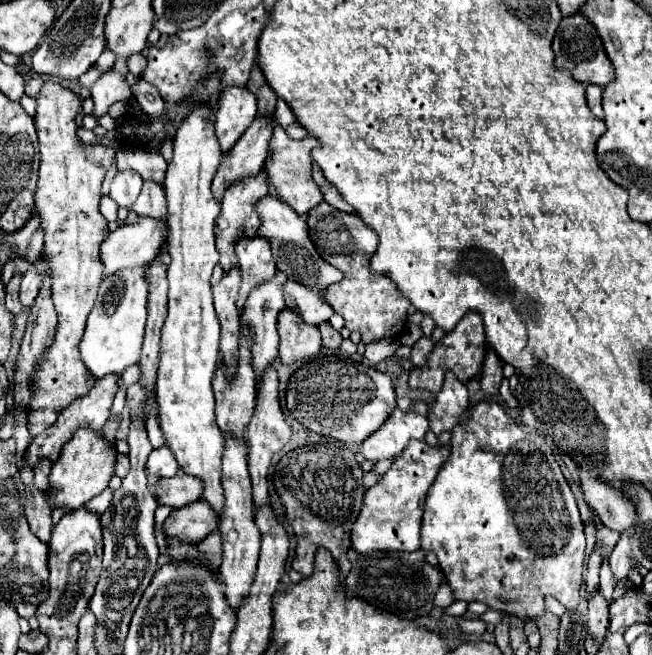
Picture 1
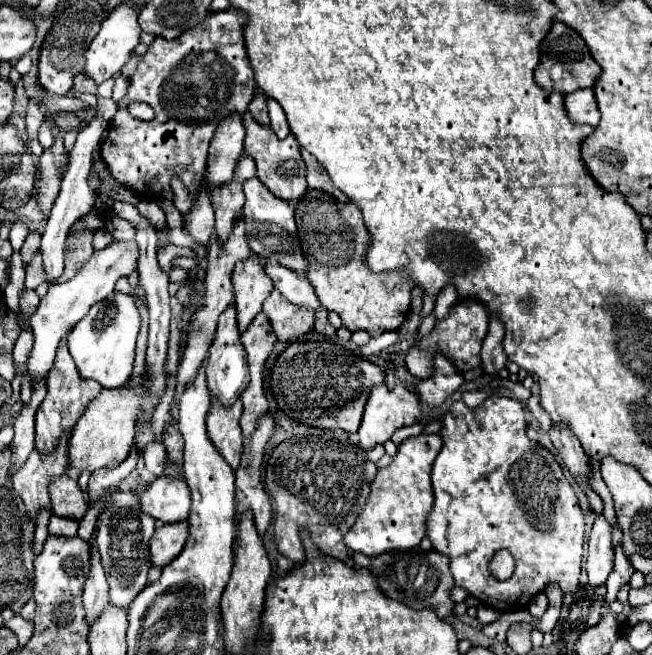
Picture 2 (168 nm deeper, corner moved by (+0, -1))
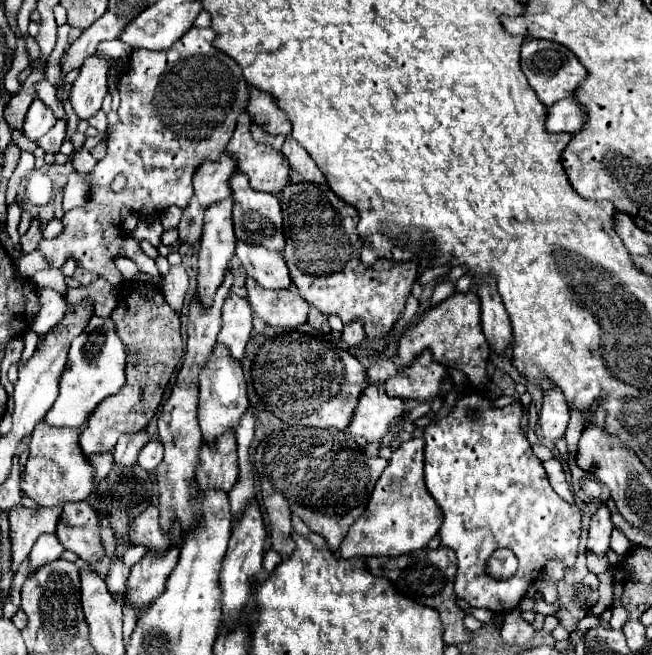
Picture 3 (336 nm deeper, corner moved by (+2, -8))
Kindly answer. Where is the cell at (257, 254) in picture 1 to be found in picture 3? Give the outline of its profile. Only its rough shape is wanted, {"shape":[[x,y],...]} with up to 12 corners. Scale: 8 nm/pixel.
{"shape":[[245,298],[223,304],[223,342],[241,360],[249,342],[253,312]]}

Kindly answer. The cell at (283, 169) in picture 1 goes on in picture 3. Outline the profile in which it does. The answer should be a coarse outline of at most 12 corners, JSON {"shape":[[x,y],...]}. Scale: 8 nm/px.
{"shape":[[243,112],[227,152],[251,188],[279,194],[291,184],[281,150],[257,144]]}

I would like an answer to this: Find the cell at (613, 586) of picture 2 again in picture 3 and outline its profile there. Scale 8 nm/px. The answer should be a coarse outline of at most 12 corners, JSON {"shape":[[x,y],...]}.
{"shape":[[615,530],[610,546],[615,553],[626,553],[631,542],[621,530]]}

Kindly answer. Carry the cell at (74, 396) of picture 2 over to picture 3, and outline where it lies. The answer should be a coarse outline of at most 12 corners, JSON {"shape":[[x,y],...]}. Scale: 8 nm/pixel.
{"shape":[[41,420],[21,490],[39,506],[87,500],[79,426]]}

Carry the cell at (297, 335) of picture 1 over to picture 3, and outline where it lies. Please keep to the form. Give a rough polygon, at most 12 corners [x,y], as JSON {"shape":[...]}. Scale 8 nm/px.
{"shape":[[247,278],[247,300],[267,326],[297,330],[309,304],[297,288],[273,292]]}

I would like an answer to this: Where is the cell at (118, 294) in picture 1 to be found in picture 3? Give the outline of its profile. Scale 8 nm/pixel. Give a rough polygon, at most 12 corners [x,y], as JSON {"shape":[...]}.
{"shape":[[93,316],[69,348],[51,426],[79,426],[125,384],[113,320]]}

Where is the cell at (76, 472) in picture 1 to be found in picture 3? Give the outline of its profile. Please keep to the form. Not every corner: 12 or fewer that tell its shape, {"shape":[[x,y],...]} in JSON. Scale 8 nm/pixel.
{"shape":[[125,282],[111,314],[127,382],[89,416],[85,456],[111,452],[161,404],[183,356],[179,316]]}

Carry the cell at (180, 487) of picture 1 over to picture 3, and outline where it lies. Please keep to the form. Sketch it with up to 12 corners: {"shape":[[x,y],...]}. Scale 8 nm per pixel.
{"shape":[[149,506],[129,526],[133,544],[167,550],[181,538],[175,520],[163,530],[157,506]]}

